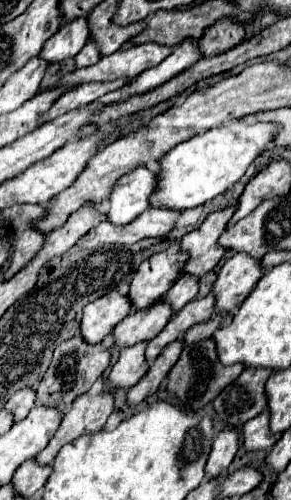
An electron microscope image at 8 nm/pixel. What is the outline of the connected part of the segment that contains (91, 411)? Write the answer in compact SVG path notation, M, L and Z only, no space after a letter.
M112 390L100 392L96 396L80 394L70 406L70 410L66 412L66 416L62 418L62 424L58 432L54 434L54 438L50 440L50 444L36 456L38 464L52 464L58 450L64 444L72 442L74 438L82 434L100 430L112 412L114 412L114 392Z

